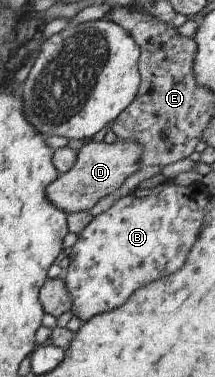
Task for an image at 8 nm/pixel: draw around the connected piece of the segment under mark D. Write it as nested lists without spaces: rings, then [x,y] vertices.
[[[100,137],[89,139],[76,153],[75,161],[65,173],[58,176],[45,186],[47,199],[65,213],[88,211],[101,197],[113,193],[121,187],[121,183],[140,170],[138,161],[142,147],[132,139],[115,138],[111,143],[105,143]]]

